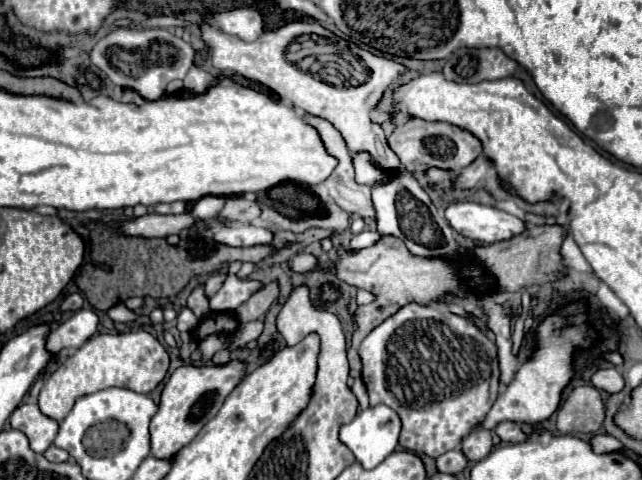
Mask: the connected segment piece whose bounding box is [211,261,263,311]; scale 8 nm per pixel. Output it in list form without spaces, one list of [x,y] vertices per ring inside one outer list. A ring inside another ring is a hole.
[[[235,261],[229,265],[229,277],[223,283],[221,291],[211,299],[211,311],[225,311],[225,309],[237,309],[241,303],[245,303],[253,293],[257,293],[263,283],[253,279],[239,279],[235,271],[239,271],[241,263]]]

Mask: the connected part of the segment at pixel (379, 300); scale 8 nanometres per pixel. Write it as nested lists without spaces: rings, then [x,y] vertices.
[[[381,237],[373,247],[365,247],[359,251],[349,251],[347,247],[339,245],[339,247],[335,247],[335,251],[329,259],[329,269],[337,275],[337,279],[341,279],[353,287],[367,289],[375,295],[373,303],[361,305],[353,313],[357,329],[353,333],[351,347],[347,349],[347,357],[349,357],[351,377],[355,377],[355,379],[361,377],[361,359],[357,355],[357,347],[373,331],[373,327],[383,323],[383,319],[387,319],[399,307],[413,303],[413,301],[427,305],[427,303],[435,303],[447,291],[453,291],[457,295],[467,293],[465,283],[459,279],[459,275],[455,275],[455,267],[451,267],[451,263],[445,263],[441,259],[415,259],[415,255],[411,255],[407,251],[405,243],[395,237]]]

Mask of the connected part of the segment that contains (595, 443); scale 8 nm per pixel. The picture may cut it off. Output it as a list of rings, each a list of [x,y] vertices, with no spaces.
[[[593,435],[589,439],[589,445],[593,449],[593,453],[599,453],[599,455],[609,455],[609,453],[625,453],[625,445],[619,443],[615,437],[611,435]]]

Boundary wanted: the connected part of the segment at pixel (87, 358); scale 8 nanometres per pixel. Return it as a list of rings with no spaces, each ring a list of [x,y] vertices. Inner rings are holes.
[[[143,329],[96,334],[87,343],[83,343],[71,357],[67,357],[59,365],[59,369],[45,381],[39,393],[39,409],[47,417],[63,421],[79,397],[109,387],[125,387],[137,393],[149,393],[165,379],[167,369],[169,355],[165,347]]]

